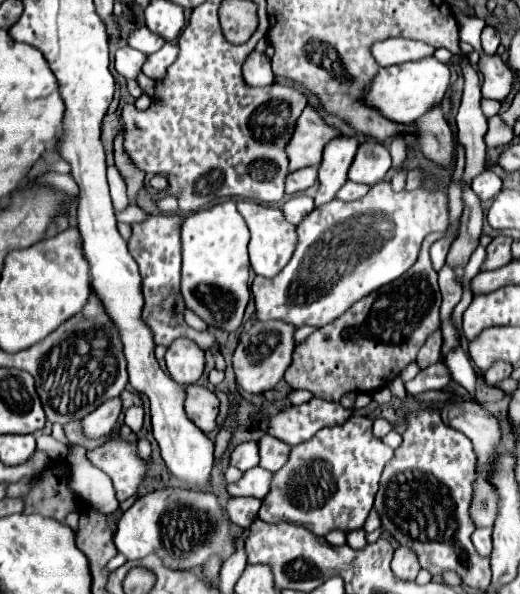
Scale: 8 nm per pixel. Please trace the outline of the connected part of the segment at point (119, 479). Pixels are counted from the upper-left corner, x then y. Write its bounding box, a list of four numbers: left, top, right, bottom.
[88,440,146,502]

